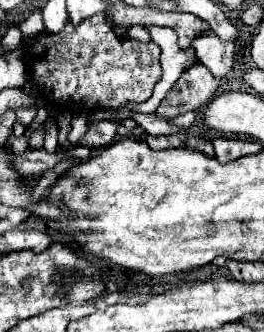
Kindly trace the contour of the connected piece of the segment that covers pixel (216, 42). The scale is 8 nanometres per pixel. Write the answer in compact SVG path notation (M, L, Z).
M213 29L199 33L191 47L195 49L195 55L199 63L203 63L215 77L225 77L233 69L233 41L223 41L215 35Z

